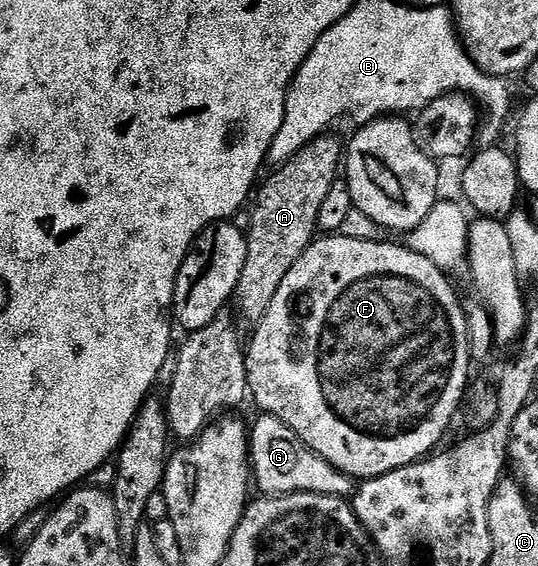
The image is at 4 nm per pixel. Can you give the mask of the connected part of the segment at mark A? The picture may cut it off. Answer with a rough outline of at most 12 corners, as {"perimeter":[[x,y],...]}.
{"perimeter":[[314,138],[258,187],[234,297],[251,324],[318,233],[343,144]]}

